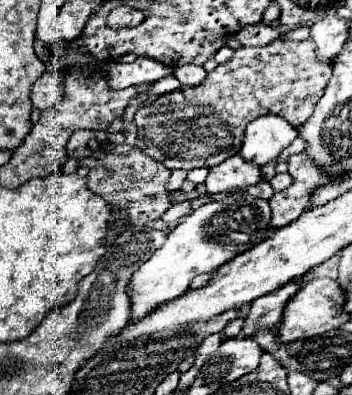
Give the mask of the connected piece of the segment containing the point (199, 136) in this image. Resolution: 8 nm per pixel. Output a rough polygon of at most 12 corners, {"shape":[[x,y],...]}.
{"shape":[[311,40],[241,46],[133,116],[165,168],[239,152],[255,116],[293,126],[331,62]]}

